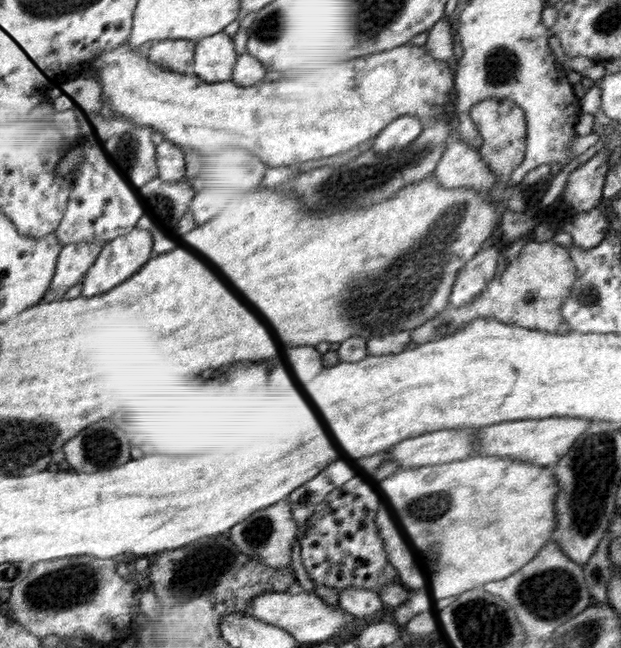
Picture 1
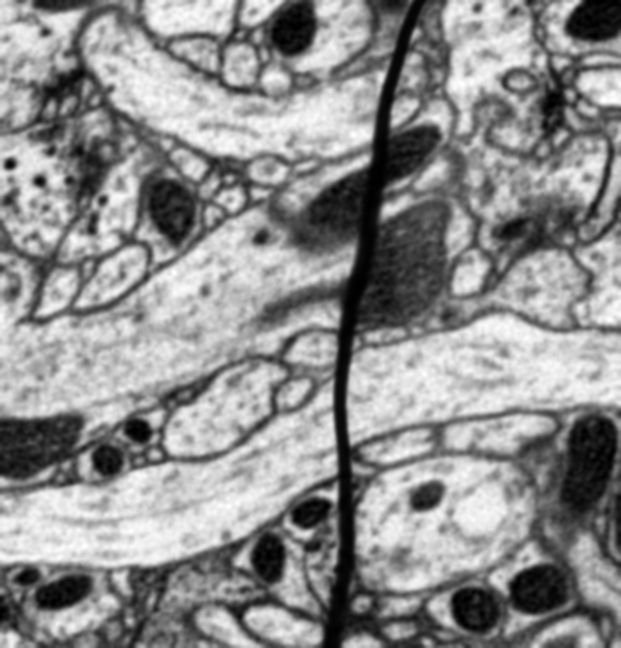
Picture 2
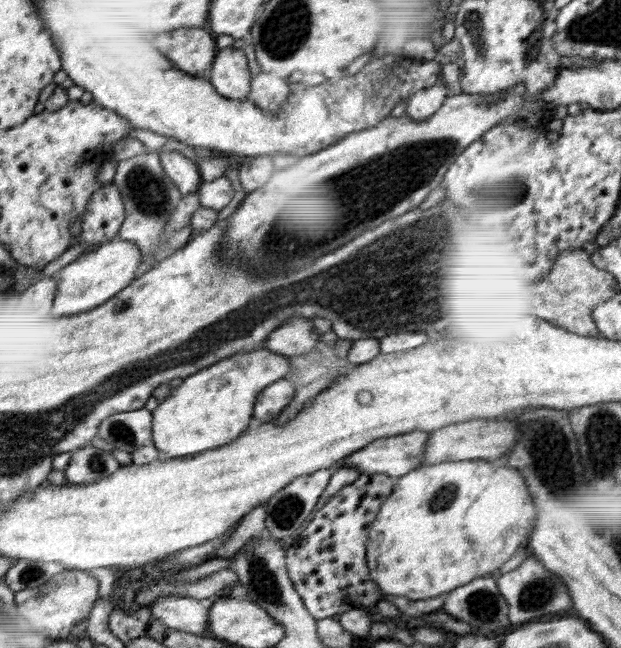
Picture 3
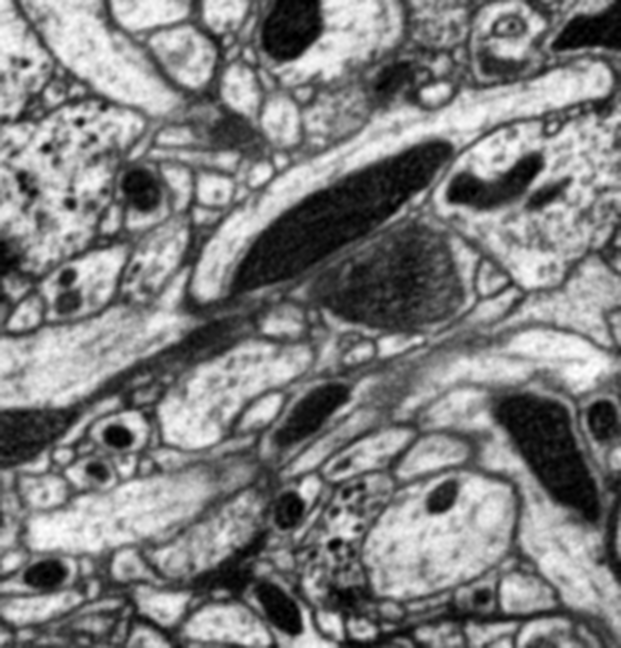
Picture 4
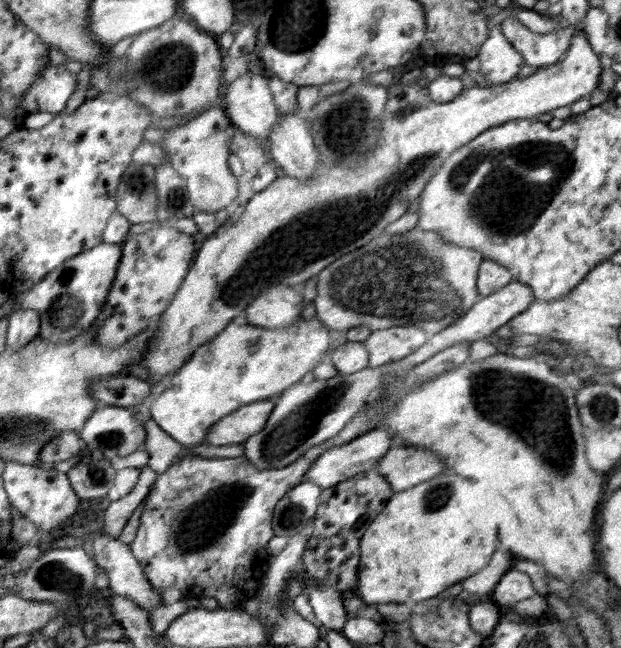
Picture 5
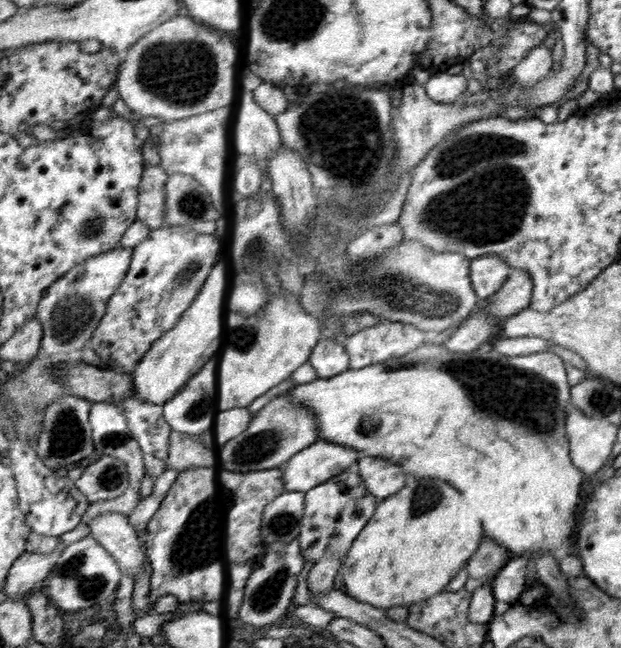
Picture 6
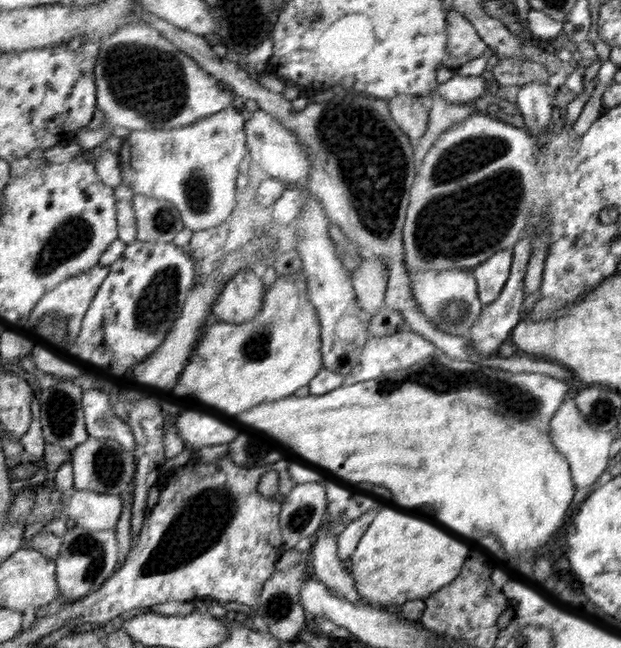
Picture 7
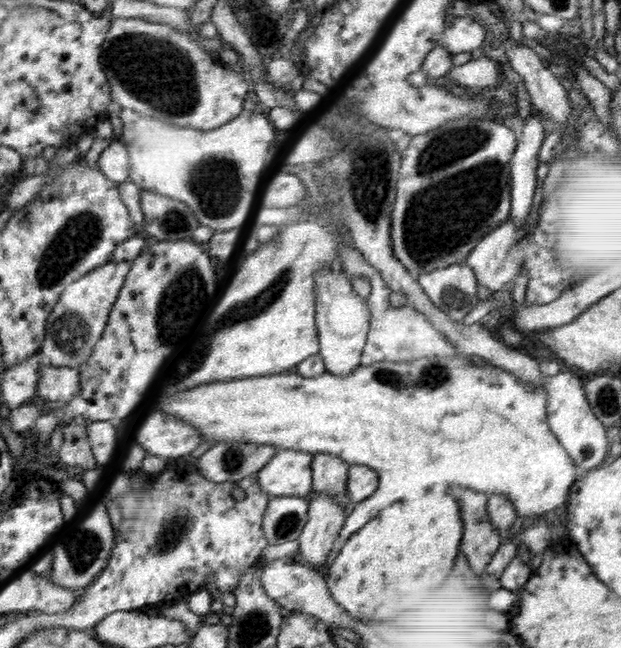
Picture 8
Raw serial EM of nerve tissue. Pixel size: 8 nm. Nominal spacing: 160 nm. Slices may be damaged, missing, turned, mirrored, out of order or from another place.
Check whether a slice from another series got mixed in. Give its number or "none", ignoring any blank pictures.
none

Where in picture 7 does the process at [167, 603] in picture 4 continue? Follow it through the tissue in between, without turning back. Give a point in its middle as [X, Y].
[98, 512]

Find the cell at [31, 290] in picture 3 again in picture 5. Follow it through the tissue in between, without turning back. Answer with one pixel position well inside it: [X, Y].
[25, 324]

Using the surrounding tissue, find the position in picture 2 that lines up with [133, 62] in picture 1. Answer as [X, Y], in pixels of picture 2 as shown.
[149, 61]

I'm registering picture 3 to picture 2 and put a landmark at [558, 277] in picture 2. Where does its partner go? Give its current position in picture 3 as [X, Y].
[568, 279]

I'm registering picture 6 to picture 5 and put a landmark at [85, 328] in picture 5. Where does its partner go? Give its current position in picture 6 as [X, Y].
[96, 328]

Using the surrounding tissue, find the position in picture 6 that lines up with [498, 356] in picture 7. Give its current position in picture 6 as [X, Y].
[496, 346]

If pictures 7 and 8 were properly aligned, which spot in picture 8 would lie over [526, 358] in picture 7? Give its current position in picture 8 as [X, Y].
[527, 346]

